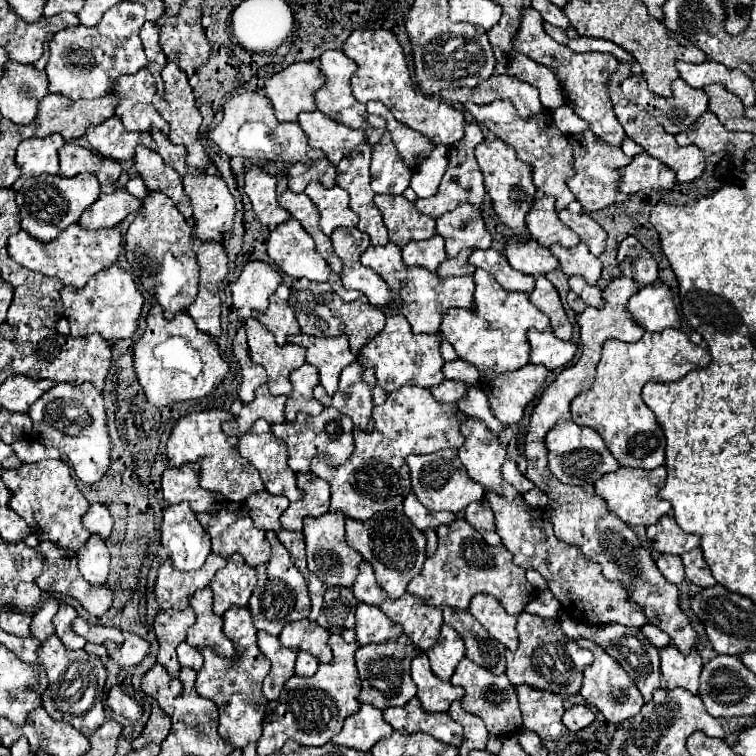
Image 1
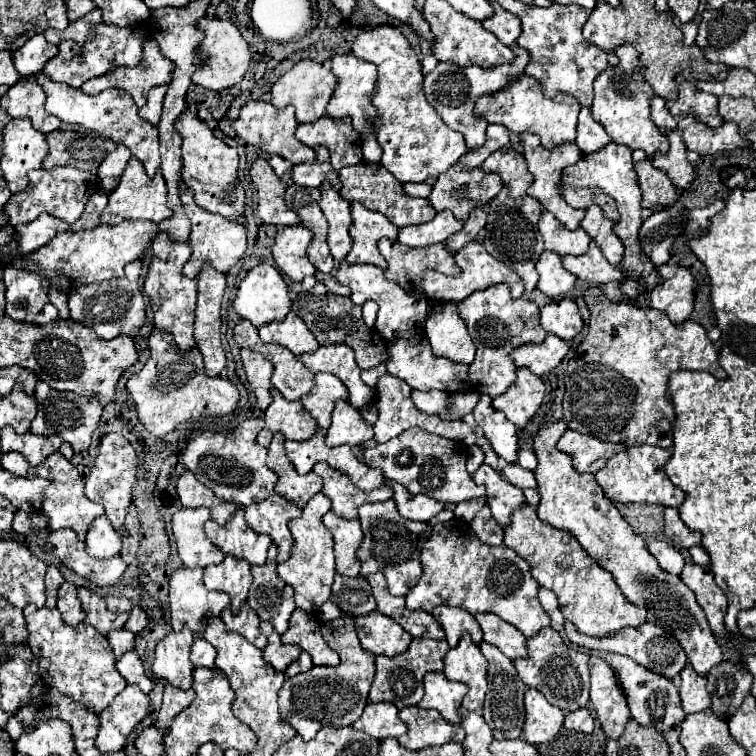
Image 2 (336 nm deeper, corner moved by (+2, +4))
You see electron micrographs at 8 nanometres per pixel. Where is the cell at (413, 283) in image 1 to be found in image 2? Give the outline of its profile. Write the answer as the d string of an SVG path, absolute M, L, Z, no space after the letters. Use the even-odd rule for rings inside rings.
M380 240L378 242L378 250L380 254L386 258L388 268L384 270L384 276L396 284L400 284L406 292L414 294L420 292L420 284L424 280L424 272L426 270L436 270L436 272L444 272L448 276L456 276L460 274L460 270L456 268L456 262L452 260L454 254L446 250L444 244L436 244L436 246L428 246L428 248L408 248L396 240Z

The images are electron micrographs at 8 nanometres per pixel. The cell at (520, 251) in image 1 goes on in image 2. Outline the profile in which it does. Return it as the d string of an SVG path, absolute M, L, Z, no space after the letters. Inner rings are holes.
M542 252L536 262L536 270L540 274L538 290L552 300L564 298L564 294L574 288L576 276L562 266L562 258L556 252Z

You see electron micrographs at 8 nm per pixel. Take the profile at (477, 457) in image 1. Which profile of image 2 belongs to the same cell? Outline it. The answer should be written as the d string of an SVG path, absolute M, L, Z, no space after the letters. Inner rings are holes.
M482 464L476 474L472 474L472 478L476 484L486 486L486 502L492 508L492 516L500 526L506 526L510 522L512 510L520 508L526 502L522 490L506 482L502 474L488 464Z

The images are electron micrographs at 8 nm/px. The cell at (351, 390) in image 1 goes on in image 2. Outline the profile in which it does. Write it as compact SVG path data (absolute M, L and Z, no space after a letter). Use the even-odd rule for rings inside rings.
M346 400L336 402L332 412L332 424L326 432L328 446L358 446L374 436L374 428L362 418L360 410L352 408Z

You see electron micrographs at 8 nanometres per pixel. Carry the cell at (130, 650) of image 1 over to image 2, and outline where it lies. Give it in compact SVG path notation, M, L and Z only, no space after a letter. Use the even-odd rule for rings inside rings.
M134 606L134 608L132 608L132 612L130 612L128 622L124 624L124 630L134 632L134 634L140 634L140 632L146 628L146 624L148 624L146 614L144 614L144 612L142 612L138 606Z

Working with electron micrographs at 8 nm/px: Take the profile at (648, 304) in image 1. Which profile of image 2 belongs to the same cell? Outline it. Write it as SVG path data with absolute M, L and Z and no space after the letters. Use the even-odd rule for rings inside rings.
M678 268L674 276L660 280L658 286L648 292L650 308L664 312L672 320L672 324L680 324L688 320L692 312L694 290L694 276L686 268Z

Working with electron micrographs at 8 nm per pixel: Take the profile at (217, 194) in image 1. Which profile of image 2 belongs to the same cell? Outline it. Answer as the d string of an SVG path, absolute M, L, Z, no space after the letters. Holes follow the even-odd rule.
M180 182L180 196L182 196L182 204L184 204L184 210L188 214L188 218L192 220L192 232L190 232L190 246L192 246L192 256L190 260L184 264L184 274L190 276L190 278L196 278L198 272L200 272L200 266L204 262L212 264L216 270L220 272L228 272L228 268L232 264L236 264L244 250L246 250L246 228L242 222L234 222L234 220L228 220L220 214L212 214L212 212L206 212L202 210L200 206L196 206L194 202L194 194L190 188L186 188L182 182Z

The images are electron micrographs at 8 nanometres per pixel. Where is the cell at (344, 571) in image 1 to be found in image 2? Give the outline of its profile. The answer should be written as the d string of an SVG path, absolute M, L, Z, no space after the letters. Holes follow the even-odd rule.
M332 510L324 514L322 522L334 538L336 572L342 576L358 576L360 574L360 562L356 558L356 548L362 542L360 522L336 516Z

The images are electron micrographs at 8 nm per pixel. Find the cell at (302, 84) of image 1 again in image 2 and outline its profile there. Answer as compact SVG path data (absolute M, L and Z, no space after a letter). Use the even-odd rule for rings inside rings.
M300 60L298 64L294 64L292 70L282 74L280 80L272 86L272 90L270 90L272 100L270 102L278 110L284 110L286 106L294 106L296 108L296 120L300 124L302 122L314 122L326 114L326 104L330 102L334 86L336 86L336 76L330 72L328 66L312 62L312 60Z

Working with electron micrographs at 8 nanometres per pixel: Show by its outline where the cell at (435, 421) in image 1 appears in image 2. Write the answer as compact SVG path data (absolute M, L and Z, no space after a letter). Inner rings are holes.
M320 462L314 466L314 472L322 476L324 488L322 492L332 500L332 510L348 520L358 516L358 508L366 502L384 502L394 496L392 486L384 484L372 492L364 492L358 486L352 486L352 480L344 472L330 468L328 464Z

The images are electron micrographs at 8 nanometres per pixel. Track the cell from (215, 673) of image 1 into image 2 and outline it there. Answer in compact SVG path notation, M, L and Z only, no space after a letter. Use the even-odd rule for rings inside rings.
M244 602L240 606L240 612L238 614L232 614L230 608L226 608L220 618L224 620L226 628L230 632L236 632L240 636L244 636L248 642L252 642L254 646L258 646L260 650L264 650L266 646L266 636L258 630L258 624L260 624L260 618L256 616L256 612Z

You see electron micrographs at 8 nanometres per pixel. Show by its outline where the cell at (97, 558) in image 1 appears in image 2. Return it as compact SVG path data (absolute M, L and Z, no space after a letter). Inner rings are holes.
M98 516L86 534L86 552L92 558L114 558L120 554L120 534L110 526L106 516Z

